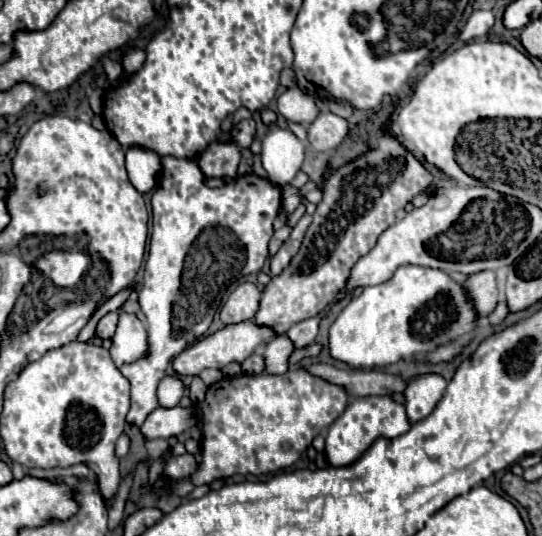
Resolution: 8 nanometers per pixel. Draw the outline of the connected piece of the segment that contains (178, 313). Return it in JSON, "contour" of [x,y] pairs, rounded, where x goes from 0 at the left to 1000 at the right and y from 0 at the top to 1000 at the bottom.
{"contour":[[[297,293],[297,300],[301,323],[279,371],[282,435],[275,457],[275,483],[268,494],[264,539],[256,543],[256,569],[264,573],[271,595],[275,662],[220,688],[223,700],[234,703],[242,715],[242,763],[234,785],[249,797],[260,797],[271,774],[293,759],[290,718],[304,703],[315,670],[375,629],[375,621],[393,599],[397,580],[404,576],[404,558],[415,539],[445,517],[482,506],[496,479],[493,461],[496,446],[504,442],[504,412],[518,390],[518,349],[504,345],[496,334],[474,330],[470,323],[437,330],[434,338],[404,353],[386,353],[375,341],[375,323],[363,300],[327,293]]]}

